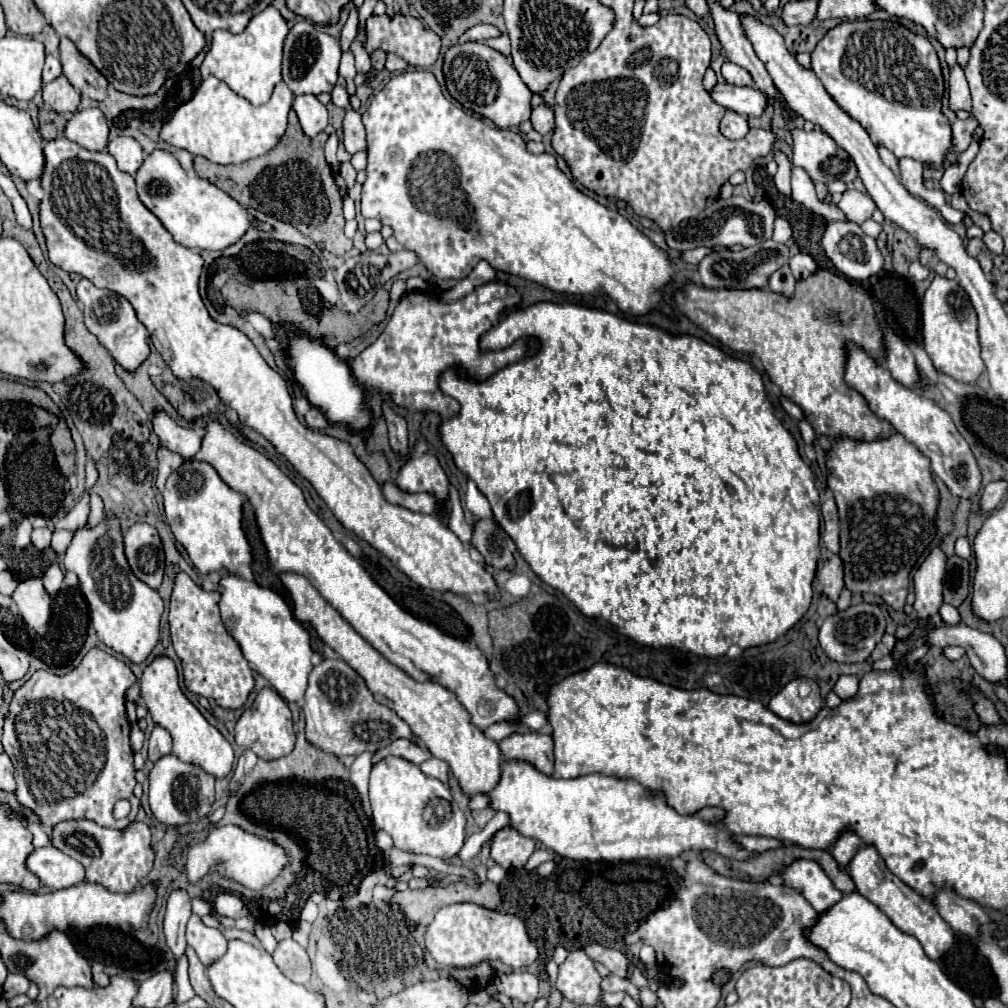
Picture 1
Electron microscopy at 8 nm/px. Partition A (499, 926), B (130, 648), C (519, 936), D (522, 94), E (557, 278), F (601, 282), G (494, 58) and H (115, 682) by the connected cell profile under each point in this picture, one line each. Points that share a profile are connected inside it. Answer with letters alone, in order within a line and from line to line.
A C
B
D G
E F
H

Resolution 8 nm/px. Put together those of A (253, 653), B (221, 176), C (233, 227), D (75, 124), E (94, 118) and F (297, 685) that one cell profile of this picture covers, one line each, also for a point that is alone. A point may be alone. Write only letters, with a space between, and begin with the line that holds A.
A F
B
C
D E

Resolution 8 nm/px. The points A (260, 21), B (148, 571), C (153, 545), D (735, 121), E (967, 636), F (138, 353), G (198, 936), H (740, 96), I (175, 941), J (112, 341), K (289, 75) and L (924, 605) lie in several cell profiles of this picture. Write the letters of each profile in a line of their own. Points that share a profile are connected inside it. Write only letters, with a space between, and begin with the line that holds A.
A
B C
D
E
F J
G
H
I
K
L

